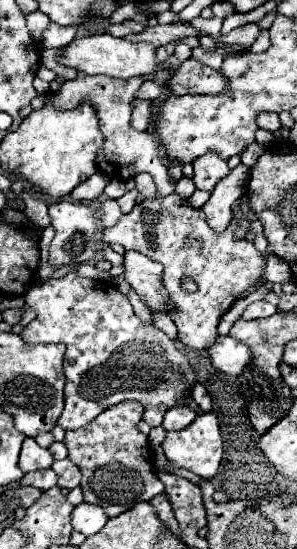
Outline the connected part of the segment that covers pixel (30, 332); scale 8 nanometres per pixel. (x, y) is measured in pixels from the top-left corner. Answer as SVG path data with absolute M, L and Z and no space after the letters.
M69 272L63 278L45 280L43 286L35 286L25 294L25 308L37 312L37 318L29 322L21 338L25 342L63 342L67 346L63 370L65 370L65 408L57 420L63 430L75 430L89 424L105 408L119 404L123 400L137 400L145 406L143 420L149 426L161 426L163 416L169 408L181 406L191 398L191 388L197 382L197 372L193 370L189 358L179 350L177 342L165 332L151 324L145 324L133 312L129 298L121 294L111 282L81 278Z

